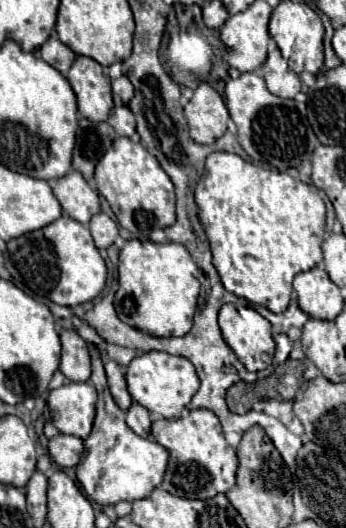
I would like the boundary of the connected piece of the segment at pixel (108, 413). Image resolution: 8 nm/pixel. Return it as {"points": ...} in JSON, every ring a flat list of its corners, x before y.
{"points":[[90,344,92,356,92,376,90,382,98,390,98,404,96,404,96,420,92,426,90,436,84,440,86,452,76,466,76,476,84,488,84,492,98,502,100,506,118,504,122,500,134,502,140,498,148,498,154,488,162,484,166,466,168,466,168,450,158,442,150,442,146,438,136,436,126,424,126,412,122,412,110,396,106,386,106,374,102,364,100,350]]}

